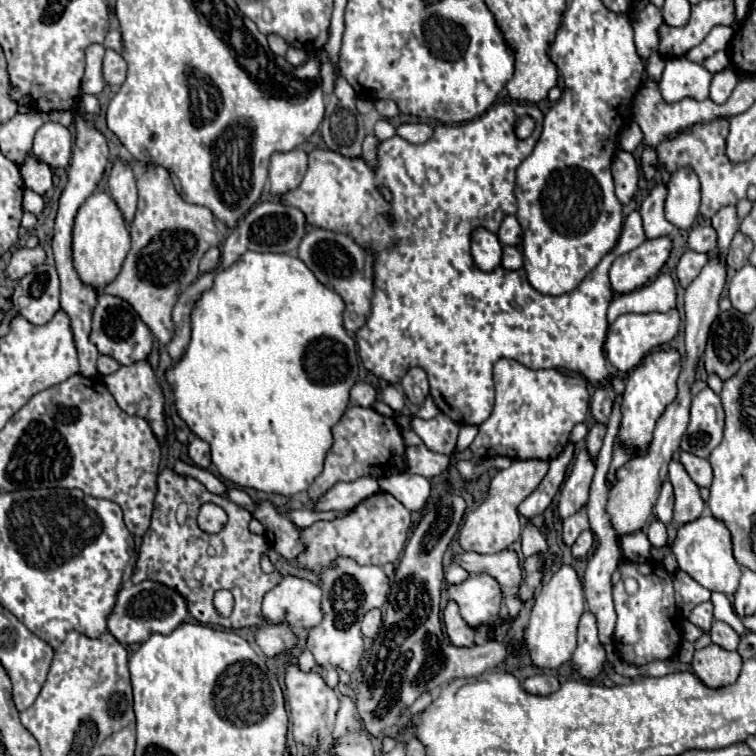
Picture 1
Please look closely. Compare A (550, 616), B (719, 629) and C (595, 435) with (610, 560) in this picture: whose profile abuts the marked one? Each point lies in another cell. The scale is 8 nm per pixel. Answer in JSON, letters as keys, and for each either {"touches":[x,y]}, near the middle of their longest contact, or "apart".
{"A":{"touches":[584,595]},"B":"apart","C":{"touches":[602,440]}}

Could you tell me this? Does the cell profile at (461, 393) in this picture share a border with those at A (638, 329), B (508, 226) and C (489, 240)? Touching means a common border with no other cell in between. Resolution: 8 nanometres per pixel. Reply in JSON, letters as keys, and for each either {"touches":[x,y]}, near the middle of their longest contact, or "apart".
{"A":{"touches":[604,338]},"B":{"touches":[502,220]},"C":{"touches":[471,252]}}

